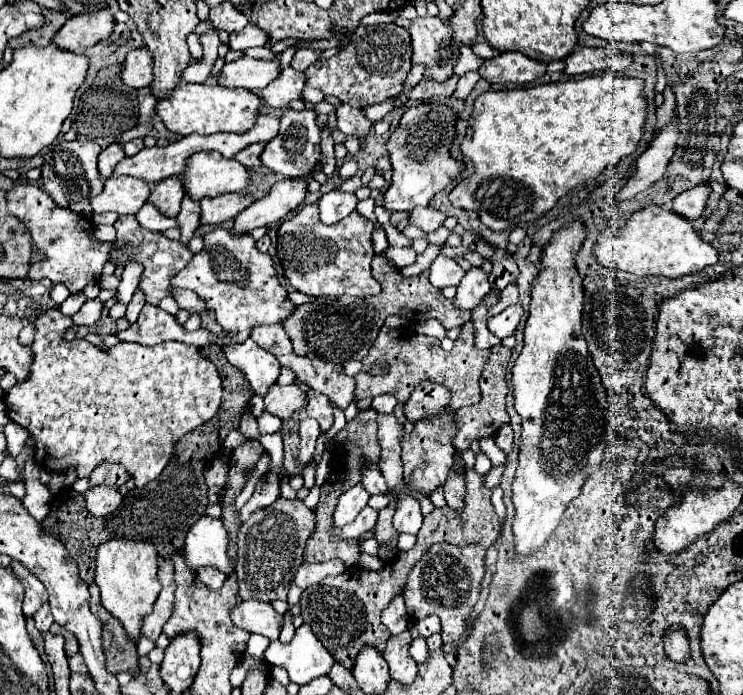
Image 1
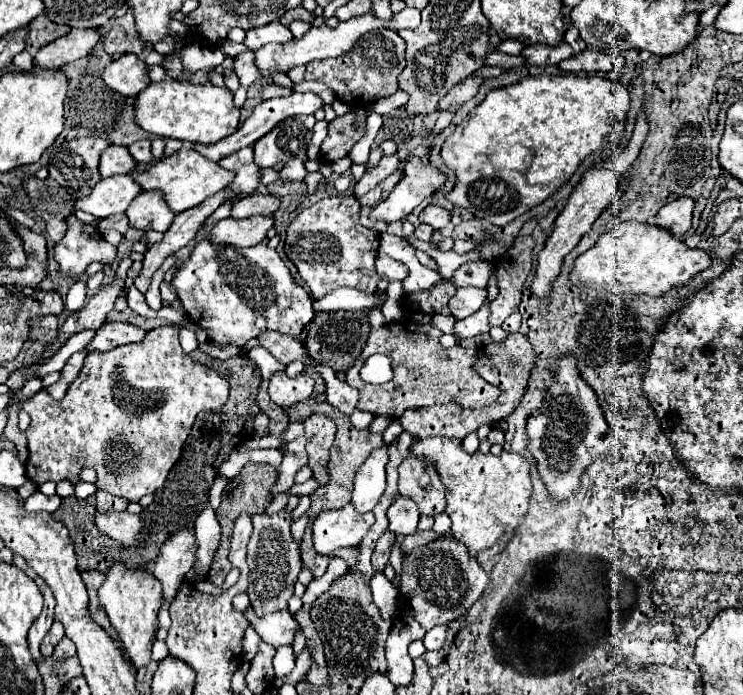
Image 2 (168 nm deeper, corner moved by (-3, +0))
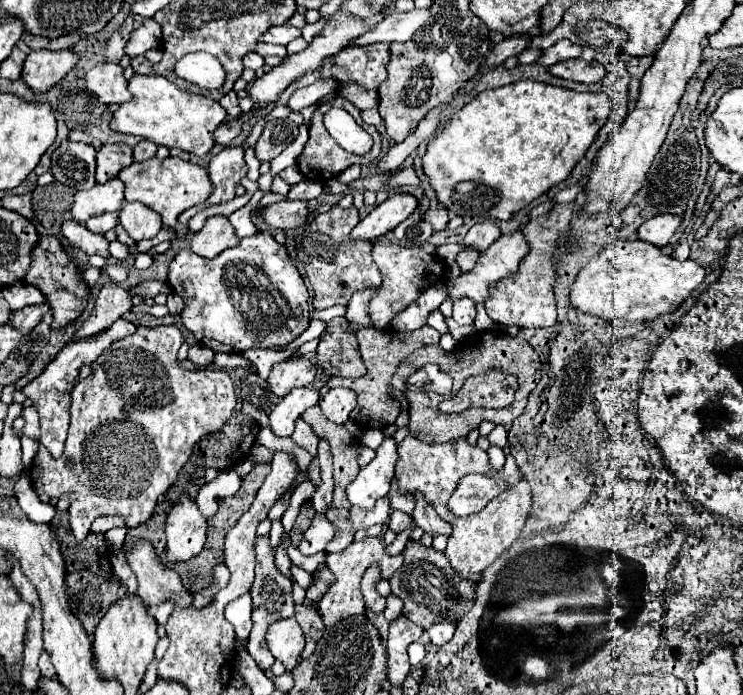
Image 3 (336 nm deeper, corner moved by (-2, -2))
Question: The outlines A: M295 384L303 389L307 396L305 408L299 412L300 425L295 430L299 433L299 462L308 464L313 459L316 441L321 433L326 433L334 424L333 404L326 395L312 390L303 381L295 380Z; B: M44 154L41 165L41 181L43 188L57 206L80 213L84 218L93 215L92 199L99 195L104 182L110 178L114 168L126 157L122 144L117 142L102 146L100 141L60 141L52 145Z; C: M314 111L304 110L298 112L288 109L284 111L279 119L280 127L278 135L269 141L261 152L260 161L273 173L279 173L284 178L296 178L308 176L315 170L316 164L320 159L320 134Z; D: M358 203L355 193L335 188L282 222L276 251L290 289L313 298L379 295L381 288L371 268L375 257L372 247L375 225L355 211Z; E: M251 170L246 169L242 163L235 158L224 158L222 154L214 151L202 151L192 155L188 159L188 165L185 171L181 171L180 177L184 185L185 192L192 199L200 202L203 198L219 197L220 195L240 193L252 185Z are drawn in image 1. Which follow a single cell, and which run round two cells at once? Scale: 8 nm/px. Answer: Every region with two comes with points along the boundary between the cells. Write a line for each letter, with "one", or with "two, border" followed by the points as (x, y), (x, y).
A: two, border (301, 420), (306, 417), (312, 417), (318, 423), (321, 432)
B: two, border (104, 147), (96, 159), (97, 171), (103, 179)
C: one
D: two, border (317, 202), (318, 218), (326, 224), (337, 222), (354, 211)
E: one

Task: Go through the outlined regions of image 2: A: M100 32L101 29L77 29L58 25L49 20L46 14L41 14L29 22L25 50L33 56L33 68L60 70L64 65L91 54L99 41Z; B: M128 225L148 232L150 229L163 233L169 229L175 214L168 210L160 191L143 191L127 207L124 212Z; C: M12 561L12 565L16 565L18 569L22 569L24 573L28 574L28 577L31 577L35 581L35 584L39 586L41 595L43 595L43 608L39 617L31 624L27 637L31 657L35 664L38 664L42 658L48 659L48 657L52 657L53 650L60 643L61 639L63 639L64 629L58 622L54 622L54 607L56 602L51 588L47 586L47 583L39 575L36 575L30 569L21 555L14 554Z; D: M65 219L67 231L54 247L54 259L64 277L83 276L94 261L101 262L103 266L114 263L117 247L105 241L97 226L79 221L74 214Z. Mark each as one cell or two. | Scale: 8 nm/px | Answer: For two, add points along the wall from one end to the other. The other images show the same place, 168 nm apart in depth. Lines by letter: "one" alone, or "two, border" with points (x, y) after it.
A: two, border (71, 30), (43, 45), (33, 56)
B: one
C: two, border (53, 621), (39, 645), (42, 657)
D: one

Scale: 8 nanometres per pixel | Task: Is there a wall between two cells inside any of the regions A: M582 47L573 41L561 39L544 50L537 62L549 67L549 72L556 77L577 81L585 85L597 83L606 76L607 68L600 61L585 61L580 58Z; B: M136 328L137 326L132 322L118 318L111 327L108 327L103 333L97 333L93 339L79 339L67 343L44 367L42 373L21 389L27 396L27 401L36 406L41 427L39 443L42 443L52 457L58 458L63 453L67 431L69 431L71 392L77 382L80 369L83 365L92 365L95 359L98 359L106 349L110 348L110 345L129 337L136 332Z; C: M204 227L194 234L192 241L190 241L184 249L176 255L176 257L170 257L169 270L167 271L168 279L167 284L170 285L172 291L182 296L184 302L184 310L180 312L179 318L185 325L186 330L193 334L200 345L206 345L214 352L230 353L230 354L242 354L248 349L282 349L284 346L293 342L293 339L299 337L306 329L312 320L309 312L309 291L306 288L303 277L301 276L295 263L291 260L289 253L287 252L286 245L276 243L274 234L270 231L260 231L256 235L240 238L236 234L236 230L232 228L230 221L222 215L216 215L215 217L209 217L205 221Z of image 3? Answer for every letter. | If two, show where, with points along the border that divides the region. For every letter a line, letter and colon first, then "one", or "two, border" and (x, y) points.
A: two, border (579, 58), (561, 60), (549, 67)
B: one
C: two, border (241, 238), (237, 245), (226, 248), (220, 254), (211, 258), (201, 256), (187, 245)

